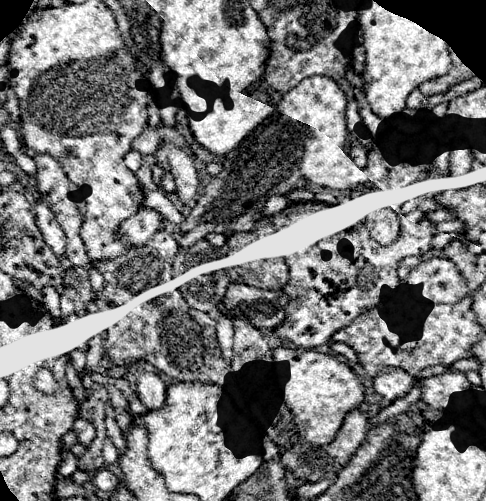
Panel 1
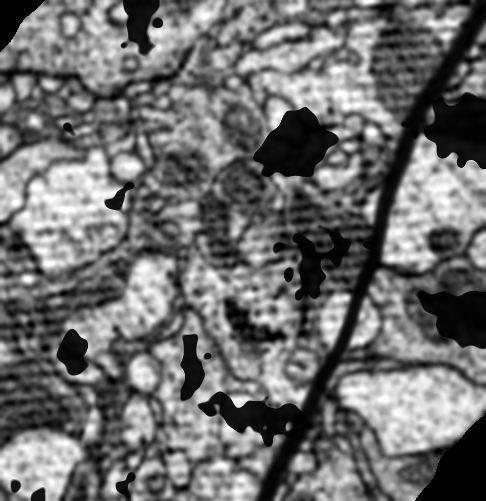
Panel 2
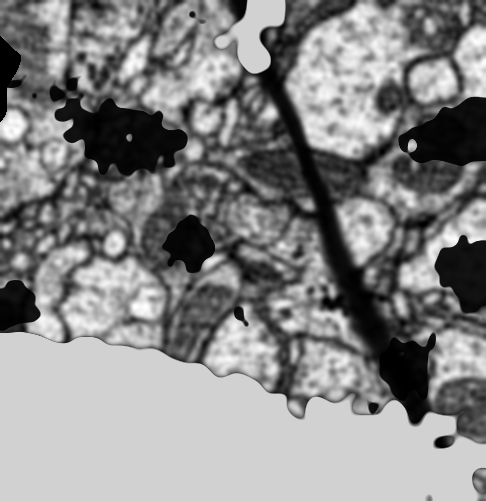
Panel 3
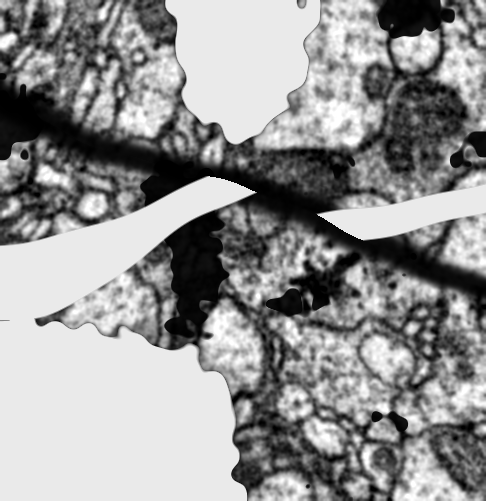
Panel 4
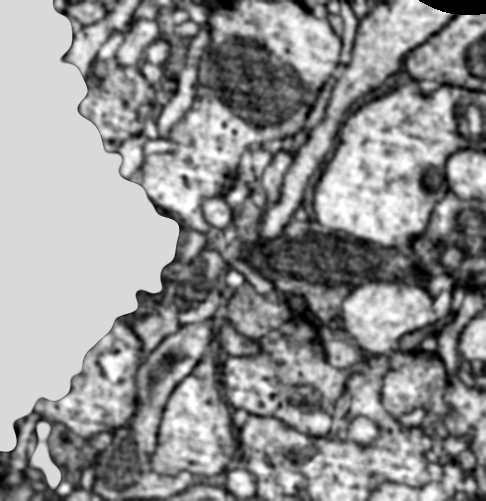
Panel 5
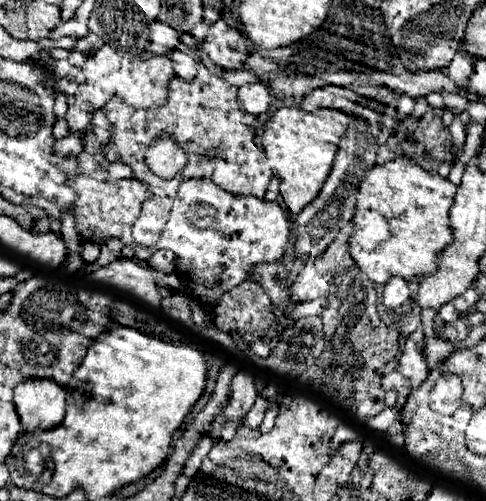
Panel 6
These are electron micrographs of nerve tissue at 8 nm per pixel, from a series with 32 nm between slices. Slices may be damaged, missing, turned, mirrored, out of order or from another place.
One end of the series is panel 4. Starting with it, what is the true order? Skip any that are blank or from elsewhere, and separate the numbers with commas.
4, 2, 1, 3, 6, 5

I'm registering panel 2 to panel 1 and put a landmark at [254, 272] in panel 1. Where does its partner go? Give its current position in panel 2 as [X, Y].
[253, 238]

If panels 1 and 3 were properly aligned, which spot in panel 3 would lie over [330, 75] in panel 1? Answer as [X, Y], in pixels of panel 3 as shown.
[397, 218]

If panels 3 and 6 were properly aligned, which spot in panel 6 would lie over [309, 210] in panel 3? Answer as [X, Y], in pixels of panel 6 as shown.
[202, 311]

